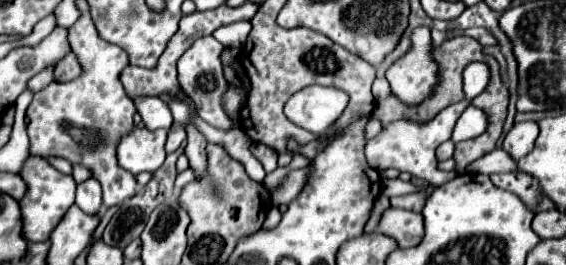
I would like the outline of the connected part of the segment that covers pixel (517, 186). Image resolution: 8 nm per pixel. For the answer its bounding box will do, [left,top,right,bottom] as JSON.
[491,171,541,211]

